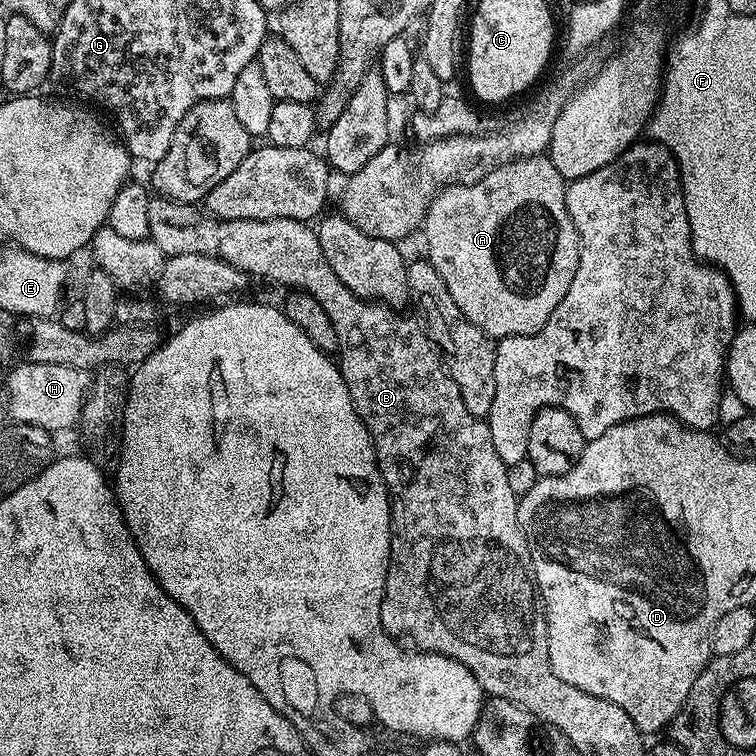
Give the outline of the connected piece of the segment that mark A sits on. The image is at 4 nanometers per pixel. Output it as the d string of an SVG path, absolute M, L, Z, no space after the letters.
M547 154L538 156L523 156L521 160L511 160L509 164L499 164L496 168L485 171L485 176L481 180L476 180L473 184L464 184L468 182L457 182L441 188L436 193L436 197L430 202L428 213L424 216L422 233L424 232L424 244L428 247L426 258L442 274L446 282L446 290L450 290L450 298L458 302L458 310L478 326L488 336L495 338L497 341L505 340L507 336L529 336L542 326L554 314L554 306L566 298L566 290L570 290L570 282L574 282L574 274L578 270L578 258L580 257L580 243L578 242L578 230L574 230L574 222L566 210L566 194L564 189L566 182L558 170L554 170L554 162L550 162Z

